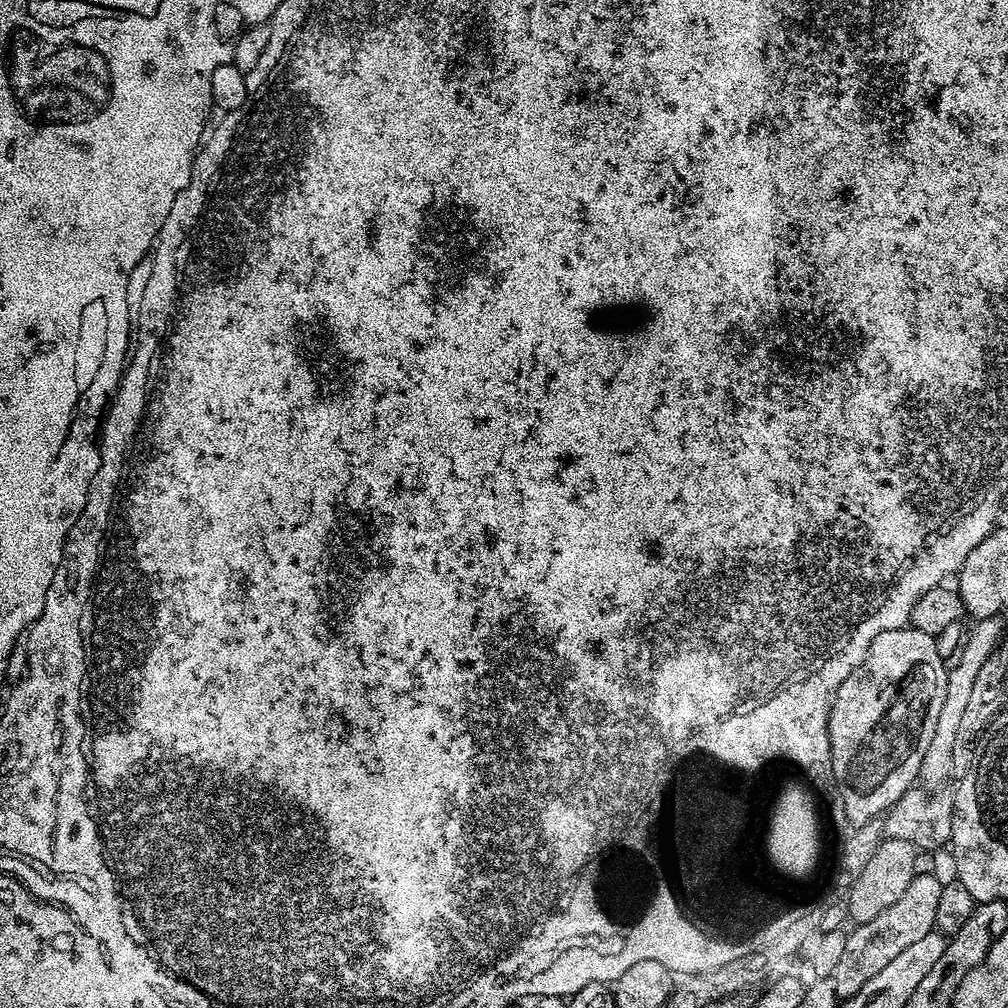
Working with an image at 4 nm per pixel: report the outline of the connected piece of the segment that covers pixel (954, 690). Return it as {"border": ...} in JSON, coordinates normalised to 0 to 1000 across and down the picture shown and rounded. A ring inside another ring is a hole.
{"border":[[[983,611],[977,615],[967,616],[962,626],[955,632],[950,650],[946,658],[940,663],[938,673],[938,692],[935,695],[935,704],[931,707],[931,716],[927,719],[927,732],[923,732],[923,740],[919,740],[919,748],[913,757],[912,773],[921,780],[933,780],[937,773],[944,770],[946,760],[946,732],[950,732],[950,719],[958,705],[966,676],[970,674],[970,665],[980,655],[981,651],[989,646],[992,639],[992,630],[996,627],[995,614],[992,611]]]}

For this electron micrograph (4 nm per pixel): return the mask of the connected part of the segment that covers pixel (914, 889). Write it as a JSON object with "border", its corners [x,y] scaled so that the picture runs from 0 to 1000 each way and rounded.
{"border":[[[914,864],[910,867],[903,879],[895,886],[887,898],[882,899],[871,907],[866,914],[858,917],[850,917],[840,926],[839,942],[832,951],[827,971],[830,978],[830,986],[833,990],[840,990],[851,986],[867,966],[875,966],[875,961],[895,942],[900,942],[906,935],[912,935],[918,927],[923,927],[929,921],[931,911],[931,894],[935,891],[937,877],[929,869]]]}

